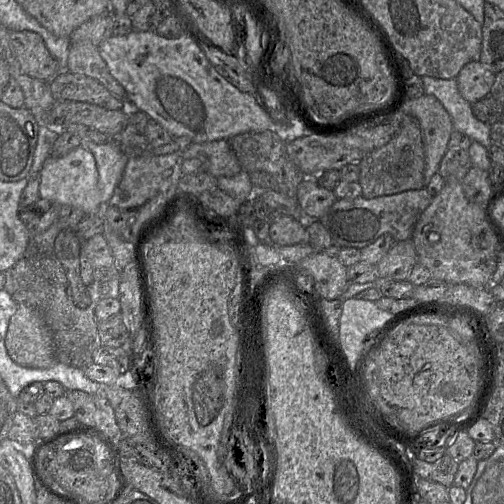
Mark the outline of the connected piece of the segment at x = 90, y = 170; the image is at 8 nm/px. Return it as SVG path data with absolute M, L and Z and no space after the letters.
M82 144L62 157L50 156L44 162L39 173L40 198L53 202L53 205L70 205L84 212L85 215L101 215L105 204L101 202L98 189L98 172L93 154Z

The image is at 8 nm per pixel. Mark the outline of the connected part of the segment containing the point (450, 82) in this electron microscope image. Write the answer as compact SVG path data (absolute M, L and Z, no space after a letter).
M422 76L424 93L435 96L451 116L454 130L466 134L486 148L492 145L489 124L478 120L472 111L472 105L459 92L457 79L440 79Z

